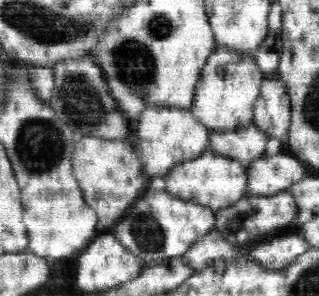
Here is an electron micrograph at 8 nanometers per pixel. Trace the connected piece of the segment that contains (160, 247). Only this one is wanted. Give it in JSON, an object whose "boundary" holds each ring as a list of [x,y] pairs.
{"boundary":[[[148,189],[115,225],[114,235],[128,251],[139,256],[146,269],[164,263],[168,258],[184,255],[199,237],[214,229],[215,211],[194,200],[184,200],[166,191]]]}

